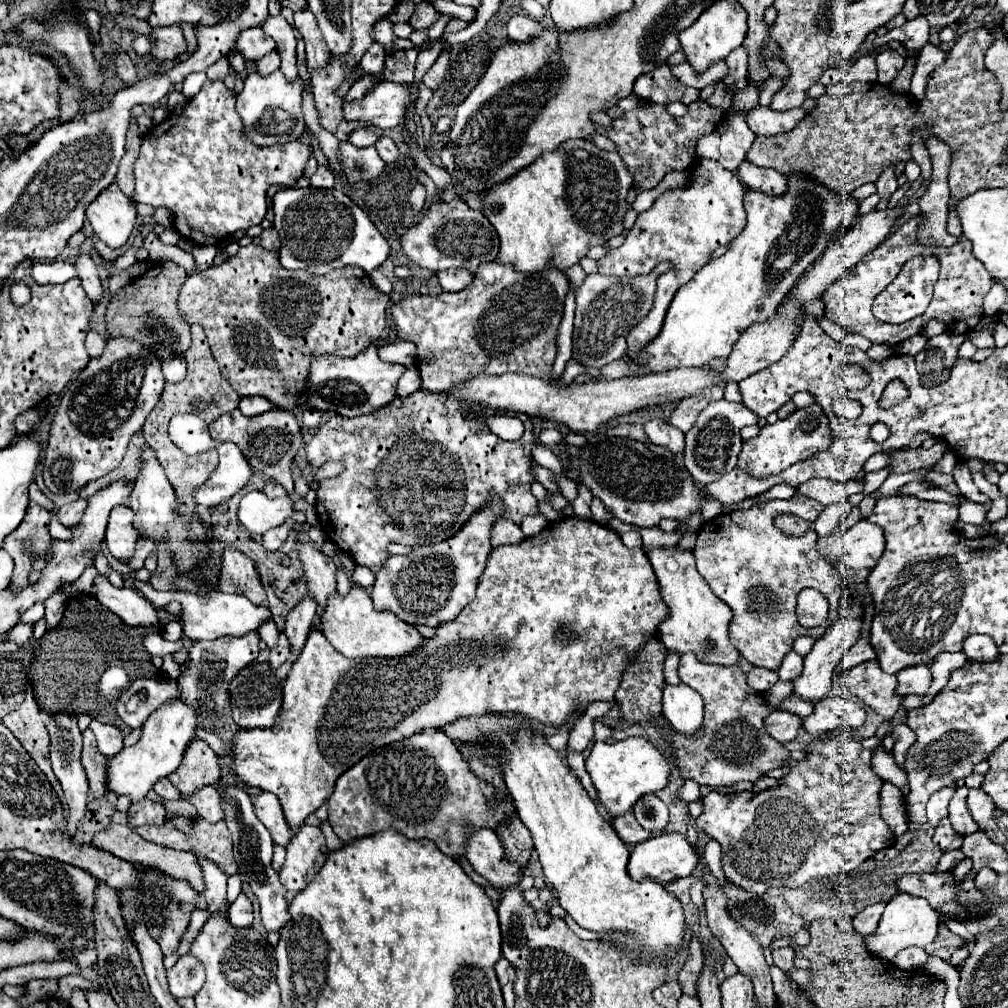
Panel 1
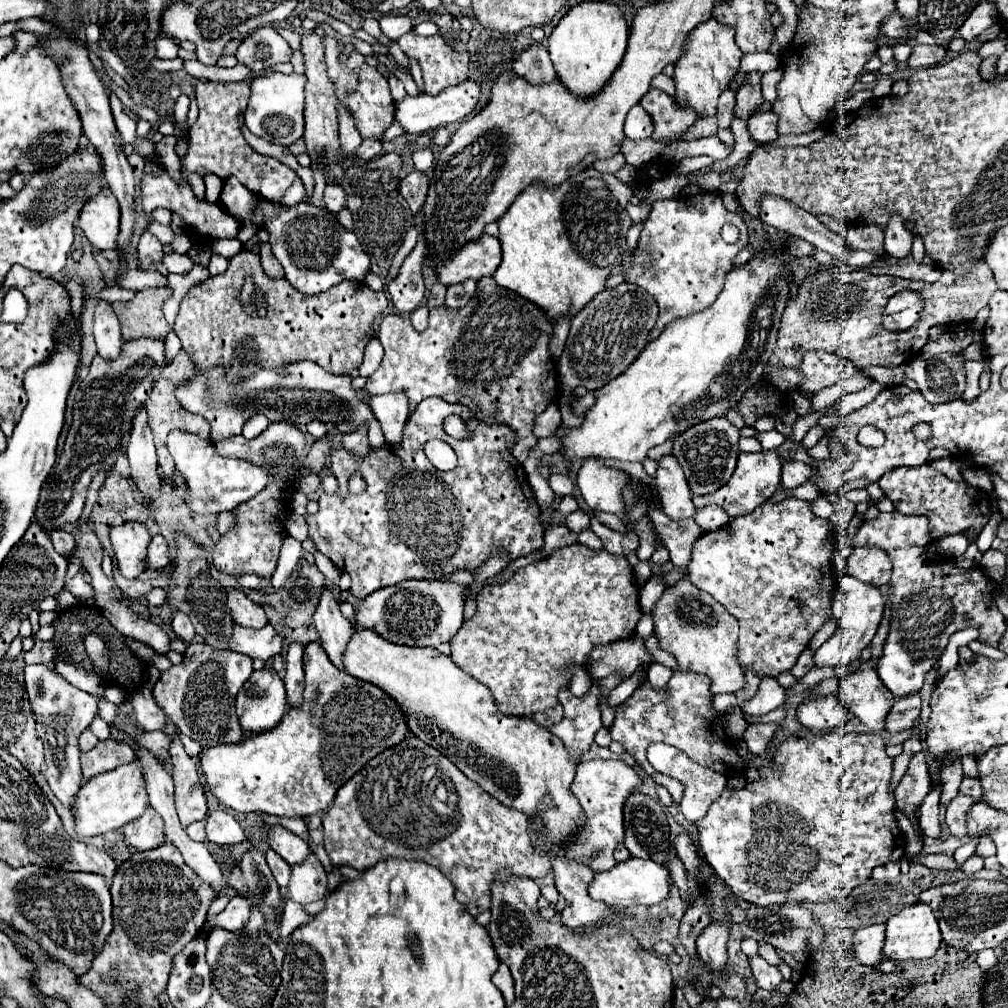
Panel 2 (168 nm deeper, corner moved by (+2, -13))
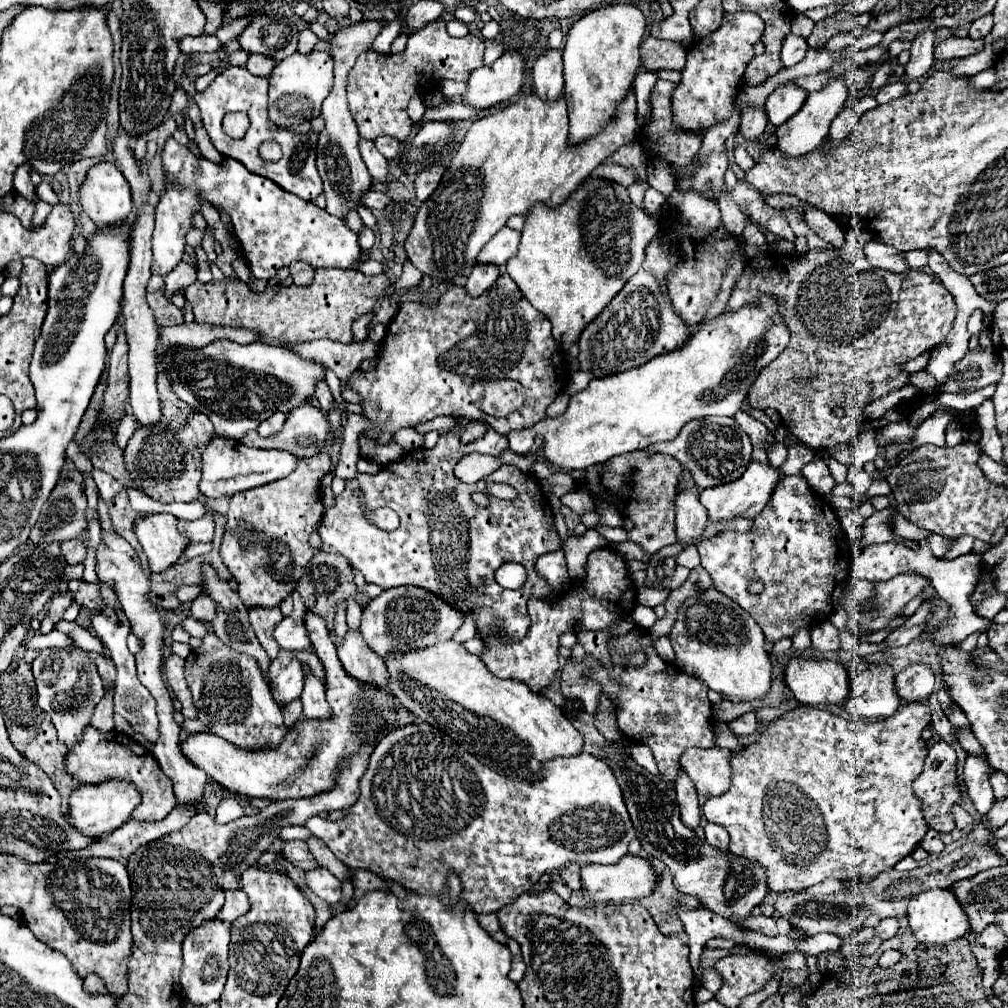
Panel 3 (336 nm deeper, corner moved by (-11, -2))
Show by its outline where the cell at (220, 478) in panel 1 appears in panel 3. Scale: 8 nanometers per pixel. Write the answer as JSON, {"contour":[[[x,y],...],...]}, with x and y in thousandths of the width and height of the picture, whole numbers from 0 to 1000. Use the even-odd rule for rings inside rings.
{"contour":[[[212,435],[200,448],[200,478],[198,488],[204,494],[232,492],[234,488],[242,488],[260,480],[268,480],[272,476],[284,474],[296,462],[296,454],[282,446],[256,446],[246,444],[240,438],[232,438],[226,435]]]}

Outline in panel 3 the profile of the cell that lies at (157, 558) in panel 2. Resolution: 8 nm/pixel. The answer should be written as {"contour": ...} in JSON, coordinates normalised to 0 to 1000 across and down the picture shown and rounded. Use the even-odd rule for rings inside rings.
{"contour":[[[202,500],[204,504],[204,510],[196,516],[179,516],[179,526],[181,530],[185,530],[188,534],[188,540],[194,540],[194,538],[210,538],[210,532],[212,532],[212,506]]]}

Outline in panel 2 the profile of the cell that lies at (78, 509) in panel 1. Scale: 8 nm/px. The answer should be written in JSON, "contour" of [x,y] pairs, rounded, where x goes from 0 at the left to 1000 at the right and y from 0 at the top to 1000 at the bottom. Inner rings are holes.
{"contour":[[[51,525],[49,531],[51,531],[53,543],[55,543],[57,549],[61,549],[61,551],[68,551],[68,549],[72,547],[74,537],[72,537],[72,533],[70,533],[66,527],[63,527],[63,525]]]}

